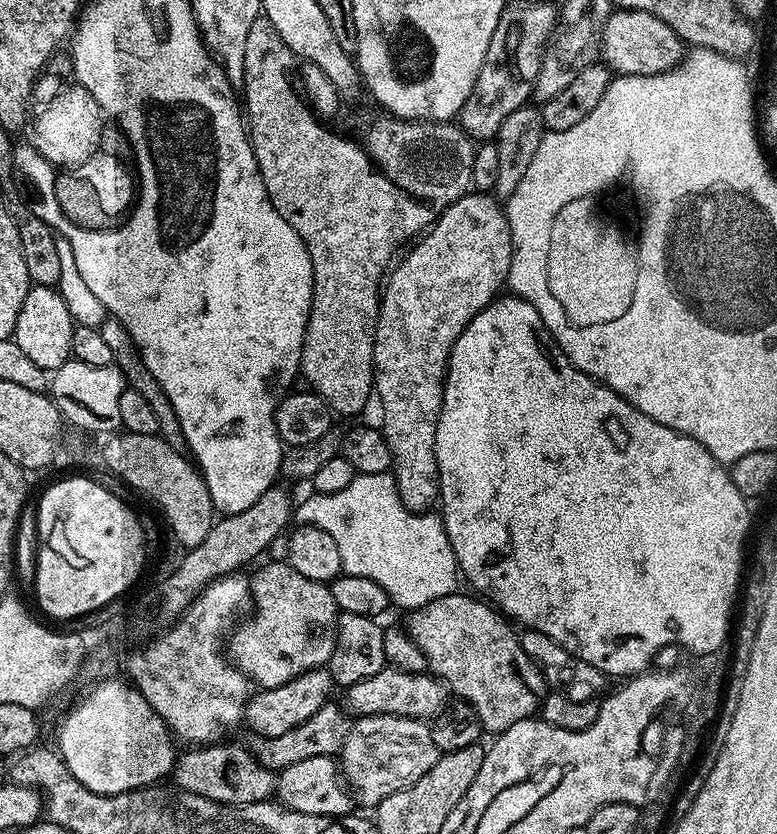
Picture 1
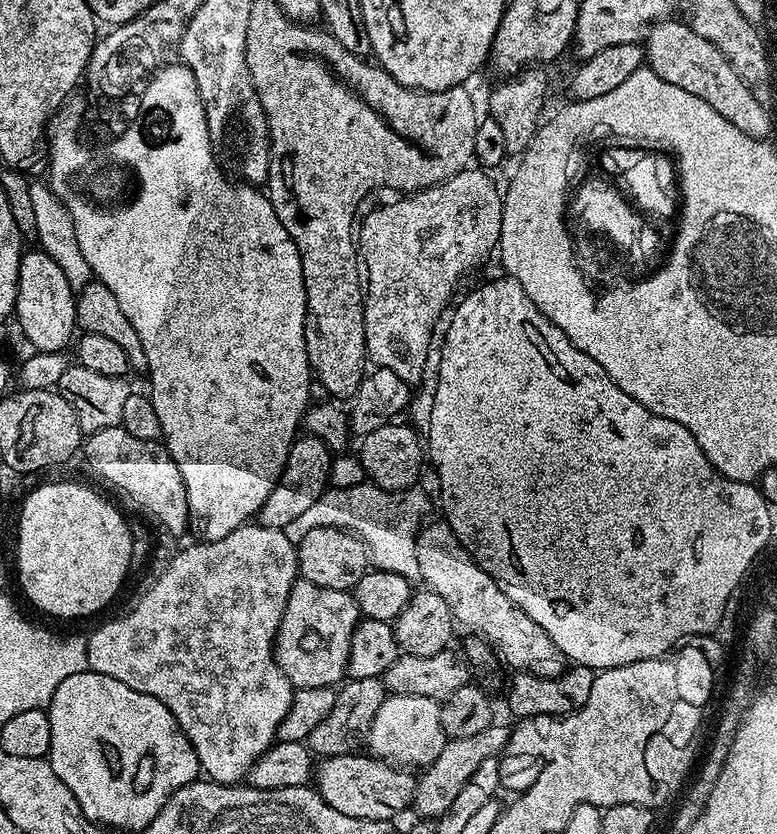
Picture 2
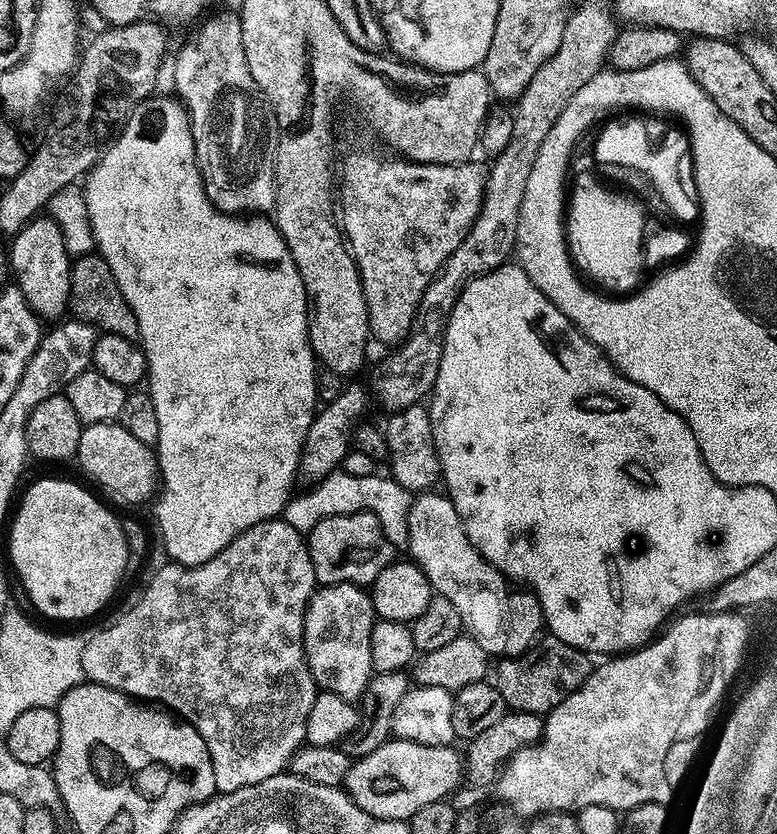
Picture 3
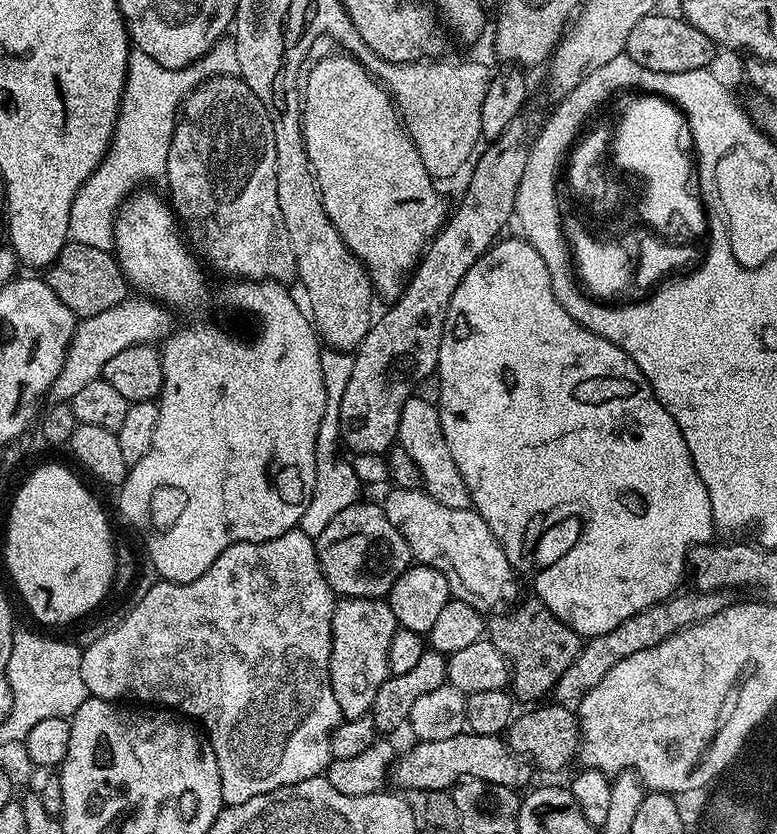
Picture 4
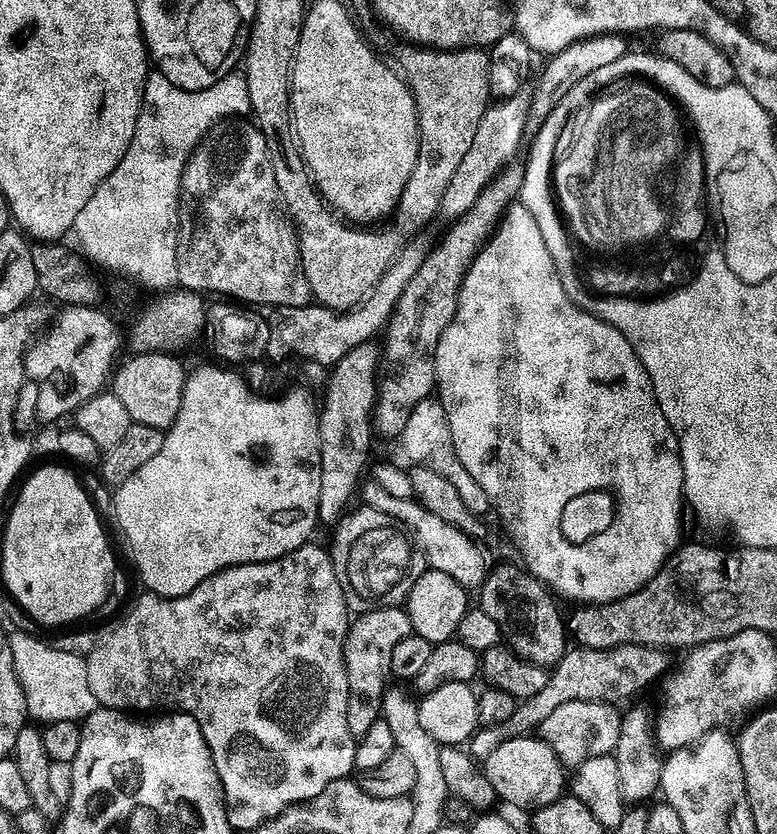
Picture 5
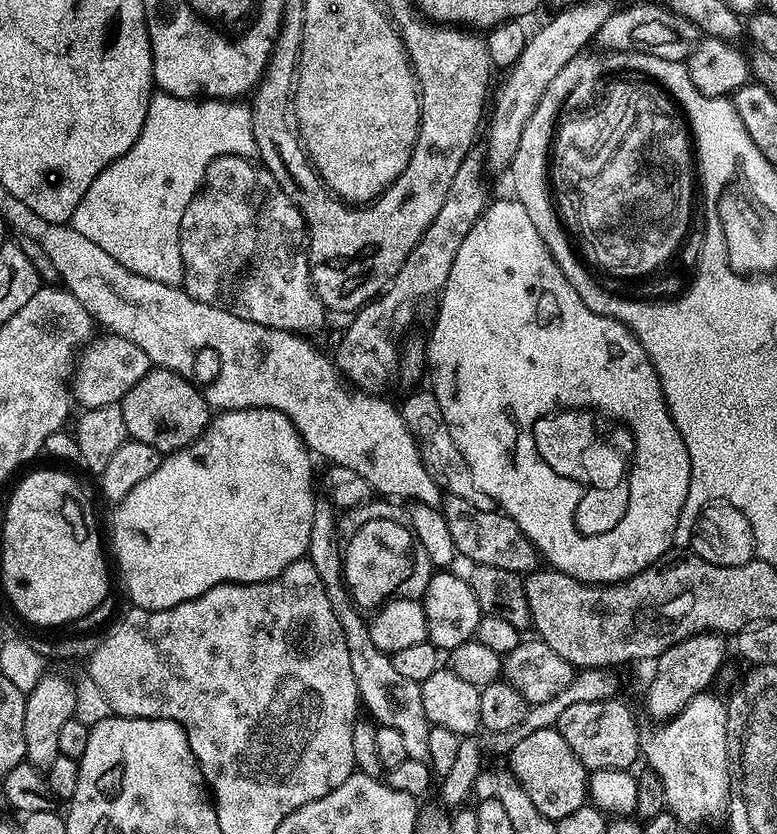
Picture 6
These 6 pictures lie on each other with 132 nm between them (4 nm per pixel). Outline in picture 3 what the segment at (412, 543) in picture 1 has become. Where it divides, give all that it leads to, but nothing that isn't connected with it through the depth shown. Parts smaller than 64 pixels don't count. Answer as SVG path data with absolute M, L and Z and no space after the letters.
M342 470L331 472L329 476L312 486L309 492L304 492L301 496L299 493L288 503L284 507L282 518L287 524L294 526L294 530L306 534L324 516L372 512L378 518L378 522L382 522L382 530L388 535L392 545L397 550L403 549L408 542L408 504L406 499L404 500L406 492L395 480L380 479L379 475L354 478L354 474L346 474Z

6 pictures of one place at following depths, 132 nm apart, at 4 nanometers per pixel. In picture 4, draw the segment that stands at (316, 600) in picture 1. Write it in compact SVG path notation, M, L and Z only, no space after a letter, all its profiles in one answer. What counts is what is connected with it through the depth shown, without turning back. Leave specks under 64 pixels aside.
M344 598L332 609L332 649L330 650L330 686L338 698L344 720L367 716L372 711L374 694L390 673L388 651L398 625L387 599Z

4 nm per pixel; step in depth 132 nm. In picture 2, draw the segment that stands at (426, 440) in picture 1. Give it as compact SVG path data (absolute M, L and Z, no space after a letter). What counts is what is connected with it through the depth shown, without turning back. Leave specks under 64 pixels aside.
M476 166L453 171L440 183L401 195L396 198L400 200L374 209L365 220L363 217L359 221L358 256L366 269L364 312L356 312L356 308L320 308L320 312L316 312L320 320L312 316L312 324L316 324L320 332L304 332L308 364L319 387L321 384L332 395L329 397L354 397L366 375L366 357L360 353L360 336L356 336L356 332L363 328L352 328L352 324L344 324L344 328L340 328L340 320L356 320L356 316L364 316L367 359L373 360L372 364L376 368L389 368L404 382L416 380L423 374L424 367L428 364L428 347L432 344L432 327L435 326L436 319L443 314L444 307L446 312L453 303L452 295L455 294L460 279L471 268L478 267L487 258L488 251L491 248L493 251L500 243L504 197L501 189L496 189L495 182L487 175L491 176Z

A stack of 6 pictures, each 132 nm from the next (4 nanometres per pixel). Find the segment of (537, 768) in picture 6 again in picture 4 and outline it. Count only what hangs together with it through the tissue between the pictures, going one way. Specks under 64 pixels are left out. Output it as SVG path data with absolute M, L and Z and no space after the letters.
M461 734L454 738L425 740L413 743L413 748L394 764L394 778L404 788L415 790L448 790L462 780L485 780L495 784L500 780L500 736Z

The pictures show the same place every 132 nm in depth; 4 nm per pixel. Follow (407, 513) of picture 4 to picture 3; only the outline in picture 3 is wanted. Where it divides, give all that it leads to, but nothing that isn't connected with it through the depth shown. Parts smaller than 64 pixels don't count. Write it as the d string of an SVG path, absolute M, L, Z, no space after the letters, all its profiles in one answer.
M429 490L417 495L413 499L416 501L408 504L406 548L407 551L412 551L411 559L426 574L433 593L446 598L446 602L451 602L454 610L458 610L464 623L463 631L474 642L478 642L478 646L482 646L489 657L511 658L524 655L533 647L545 627L540 599L531 590L513 586L509 577L486 562L482 554L478 554L470 538L466 538L464 522L460 519L458 510L454 510L447 495L435 496L436 494Z

